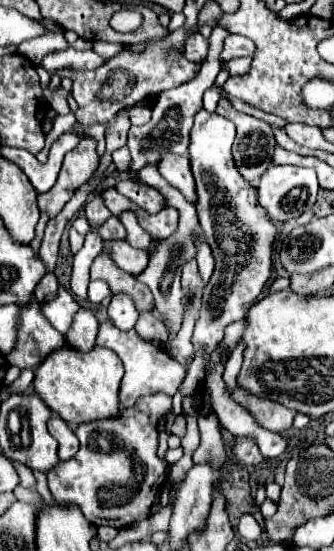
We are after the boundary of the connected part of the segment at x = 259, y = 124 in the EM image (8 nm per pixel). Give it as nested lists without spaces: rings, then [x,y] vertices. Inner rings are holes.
[[[224,98],[218,102],[216,114],[230,118],[236,124],[236,140],[232,146],[236,168],[246,180],[256,182],[272,162],[276,148],[272,126],[264,120],[238,112]]]

